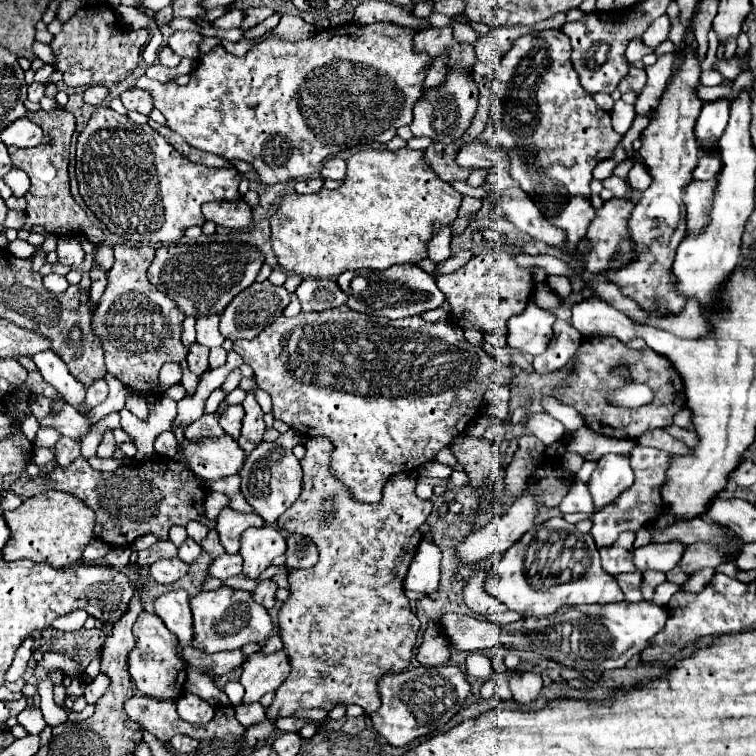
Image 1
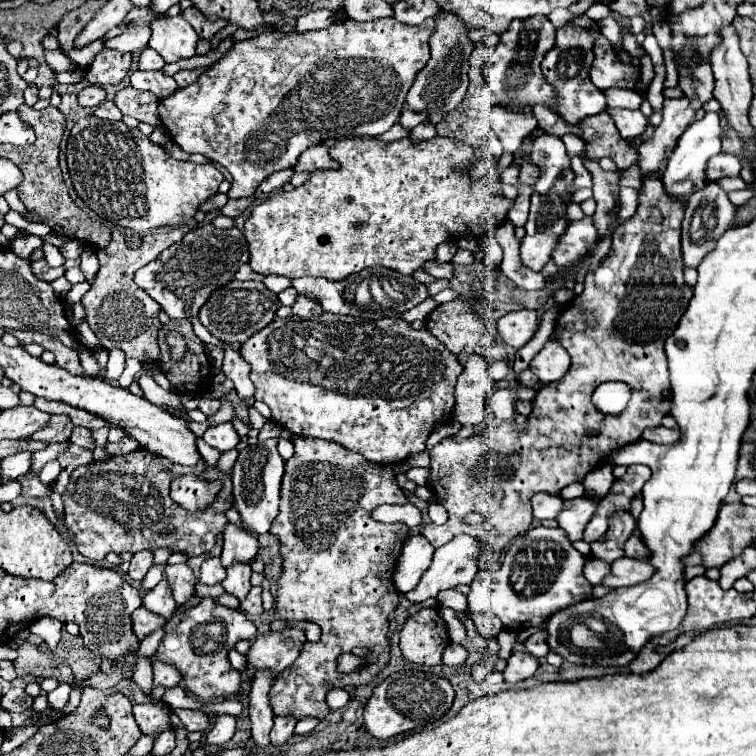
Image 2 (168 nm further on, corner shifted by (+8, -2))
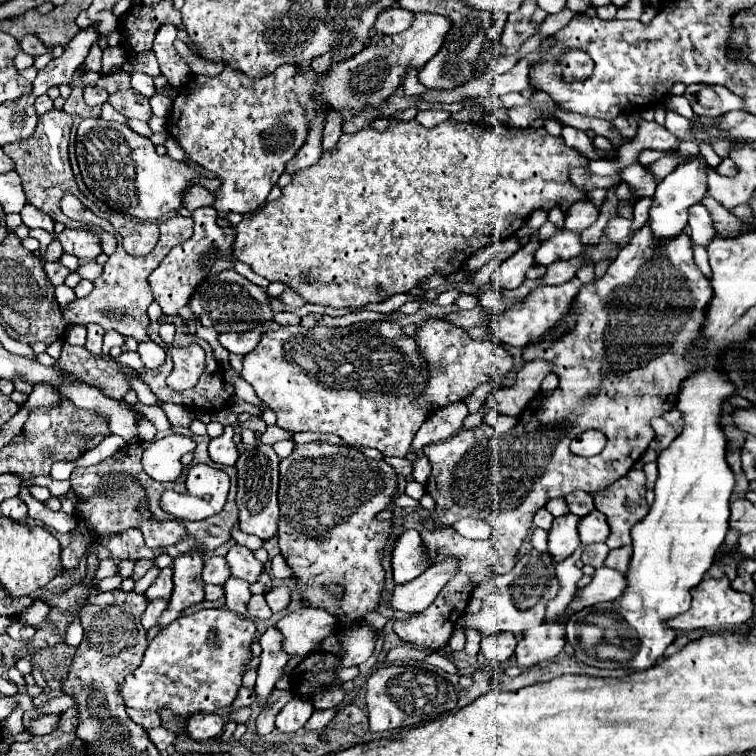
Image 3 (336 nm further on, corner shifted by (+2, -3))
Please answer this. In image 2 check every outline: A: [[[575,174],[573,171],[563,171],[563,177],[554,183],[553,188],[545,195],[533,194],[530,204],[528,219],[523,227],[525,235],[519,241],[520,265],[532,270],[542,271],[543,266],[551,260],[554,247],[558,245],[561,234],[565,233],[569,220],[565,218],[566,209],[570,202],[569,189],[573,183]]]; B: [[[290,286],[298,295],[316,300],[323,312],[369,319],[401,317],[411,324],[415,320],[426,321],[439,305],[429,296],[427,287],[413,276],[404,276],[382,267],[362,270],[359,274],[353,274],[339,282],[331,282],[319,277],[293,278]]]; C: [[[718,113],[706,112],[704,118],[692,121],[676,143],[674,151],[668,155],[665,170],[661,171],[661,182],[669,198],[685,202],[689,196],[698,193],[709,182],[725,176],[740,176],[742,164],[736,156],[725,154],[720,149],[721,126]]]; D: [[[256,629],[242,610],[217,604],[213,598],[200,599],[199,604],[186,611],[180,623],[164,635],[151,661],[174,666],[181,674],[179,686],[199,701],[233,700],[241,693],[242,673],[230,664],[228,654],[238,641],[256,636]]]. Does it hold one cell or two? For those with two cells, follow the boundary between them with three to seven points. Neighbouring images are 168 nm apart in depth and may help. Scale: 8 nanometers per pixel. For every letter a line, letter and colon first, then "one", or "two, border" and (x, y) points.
A: one
B: two, border (429, 297), (407, 309), (399, 316)
C: two, border (720, 152), (716, 153), (706, 163), (705, 174), (709, 180)
D: one

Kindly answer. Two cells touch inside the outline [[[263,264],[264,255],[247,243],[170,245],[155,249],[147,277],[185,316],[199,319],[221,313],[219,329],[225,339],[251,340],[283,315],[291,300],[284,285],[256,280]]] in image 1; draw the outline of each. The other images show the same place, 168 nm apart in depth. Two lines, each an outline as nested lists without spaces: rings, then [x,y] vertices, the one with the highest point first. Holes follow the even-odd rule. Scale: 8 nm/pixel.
[[[247,243],[170,245],[155,249],[147,277],[185,316],[199,319],[222,313],[239,292],[257,282],[263,264],[264,255]]]
[[[269,280],[257,281],[248,288],[239,292],[230,304],[225,306],[219,322],[220,333],[224,338],[236,341],[239,339],[251,340],[274,320],[283,315],[286,306],[291,300],[291,293],[284,285],[272,284]]]

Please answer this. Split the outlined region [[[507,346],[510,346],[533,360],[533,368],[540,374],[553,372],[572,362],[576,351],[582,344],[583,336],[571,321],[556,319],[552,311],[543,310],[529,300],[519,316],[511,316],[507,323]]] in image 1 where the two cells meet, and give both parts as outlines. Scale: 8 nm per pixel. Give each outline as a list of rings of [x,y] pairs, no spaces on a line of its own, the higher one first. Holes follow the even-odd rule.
[[[529,300],[519,316],[511,316],[507,323],[507,346],[530,358],[543,354],[553,337],[556,316],[552,311],[543,310]]]
[[[555,320],[550,345],[543,354],[532,358],[533,368],[540,374],[563,368],[572,362],[582,341],[582,334],[571,321]]]

